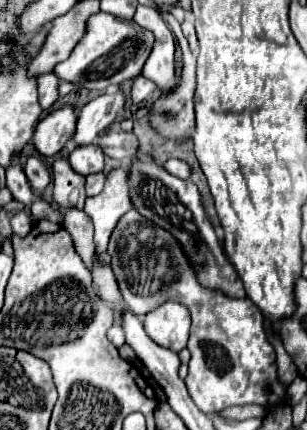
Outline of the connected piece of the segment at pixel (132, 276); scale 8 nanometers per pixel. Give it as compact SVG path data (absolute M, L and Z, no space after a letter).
M135 209L117 223L107 251L133 315L147 315L163 305L163 299L183 303L191 311L193 325L187 343L191 361L185 385L203 413L217 413L233 405L261 405L265 411L271 411L287 401L287 385L277 377L275 349L263 331L261 311L251 299L233 299L221 289L203 287L181 243Z

